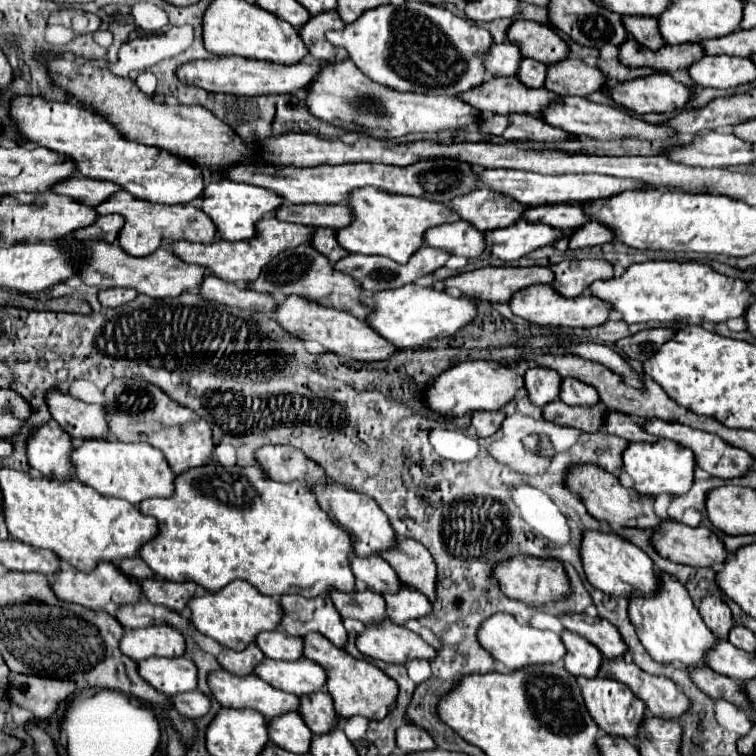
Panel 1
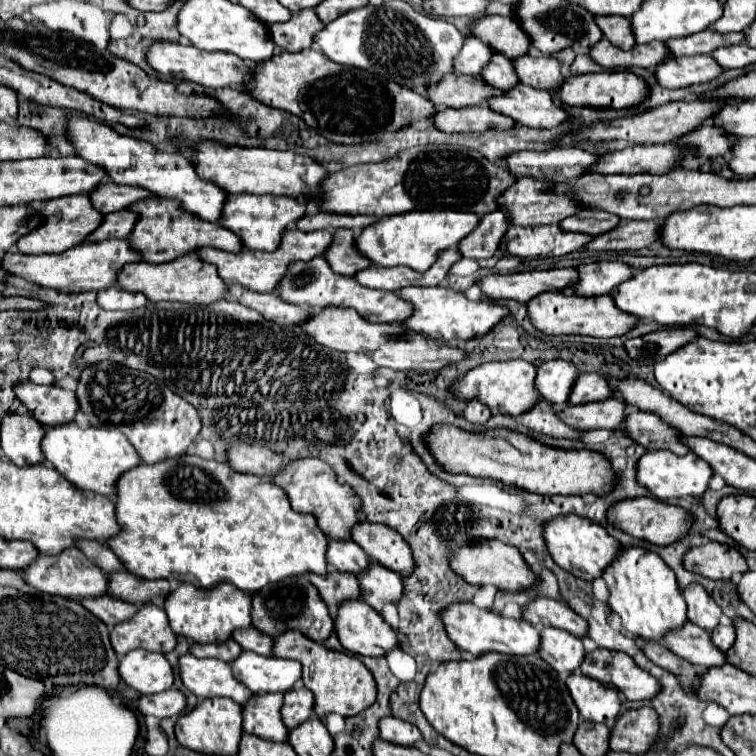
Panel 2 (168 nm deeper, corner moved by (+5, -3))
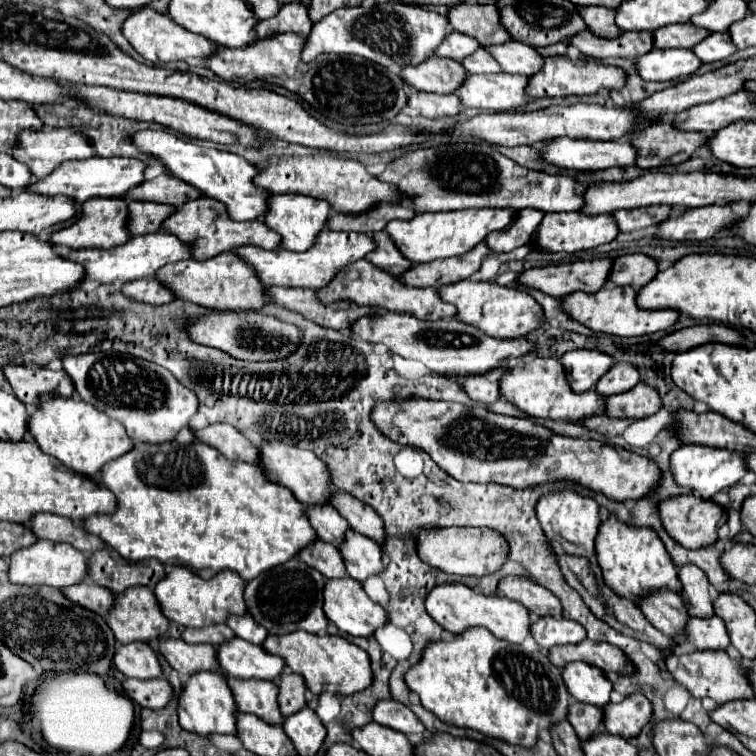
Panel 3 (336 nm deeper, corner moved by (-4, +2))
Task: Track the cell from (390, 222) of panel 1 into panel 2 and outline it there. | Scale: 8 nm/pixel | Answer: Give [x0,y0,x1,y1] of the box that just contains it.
[355,210,479,272]

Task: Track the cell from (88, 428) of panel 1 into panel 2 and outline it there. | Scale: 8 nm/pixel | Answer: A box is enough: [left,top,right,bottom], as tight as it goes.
[15,380,79,428]

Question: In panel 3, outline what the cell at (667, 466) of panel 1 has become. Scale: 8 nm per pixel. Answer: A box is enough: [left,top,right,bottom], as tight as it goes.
[670,445,748,499]

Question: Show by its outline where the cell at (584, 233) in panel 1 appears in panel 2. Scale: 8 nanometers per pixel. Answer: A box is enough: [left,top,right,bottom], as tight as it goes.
[587,220,657,250]

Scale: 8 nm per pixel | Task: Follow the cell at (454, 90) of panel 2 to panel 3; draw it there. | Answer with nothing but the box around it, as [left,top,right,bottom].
[400,55,466,93]

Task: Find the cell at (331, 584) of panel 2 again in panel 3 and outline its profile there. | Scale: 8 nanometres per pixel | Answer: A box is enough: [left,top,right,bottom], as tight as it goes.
[298,539,346,579]

